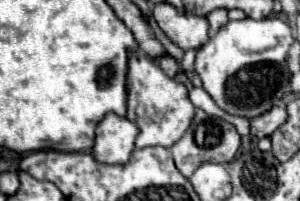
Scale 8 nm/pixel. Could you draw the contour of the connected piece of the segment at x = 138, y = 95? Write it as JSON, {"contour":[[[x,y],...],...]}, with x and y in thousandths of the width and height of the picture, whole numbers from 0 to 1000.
{"contour":[[[433,264],[433,303],[427,303],[427,572],[420,572],[440,612],[460,622],[467,662],[453,682],[453,731],[573,731],[633,632],[640,582],[647,582],[647,522],[627,493],[627,443],[600,413],[587,413],[573,383],[560,383],[533,323],[520,323],[500,284],[473,274],[473,264]]]}

